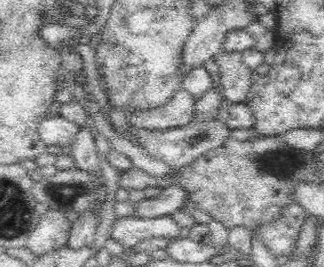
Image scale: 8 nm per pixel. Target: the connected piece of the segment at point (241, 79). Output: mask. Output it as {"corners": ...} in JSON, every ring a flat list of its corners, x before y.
{"corners":[[220,52,214,57,214,62,224,78,224,100,232,104,245,102,252,71,241,61,241,53]]}

